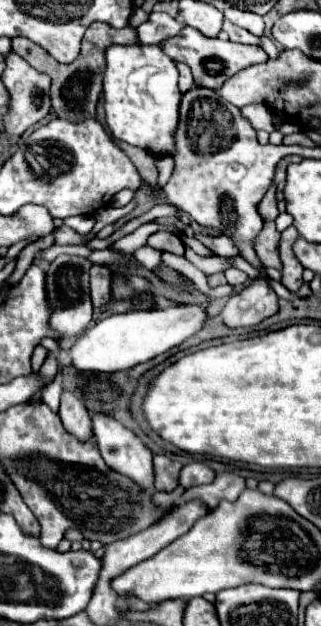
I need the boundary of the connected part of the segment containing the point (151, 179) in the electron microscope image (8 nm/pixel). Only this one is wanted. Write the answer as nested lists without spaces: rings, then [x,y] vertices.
[[[114,140],[114,142],[130,156],[130,160],[132,160],[134,166],[138,168],[140,176],[154,188],[154,192],[160,192],[160,188],[156,188],[158,168],[156,168],[156,164],[154,164],[154,156],[148,154],[146,150],[140,150],[140,148],[136,148],[136,146],[130,146],[130,144],[126,144],[126,142],[118,142],[118,140]]]

